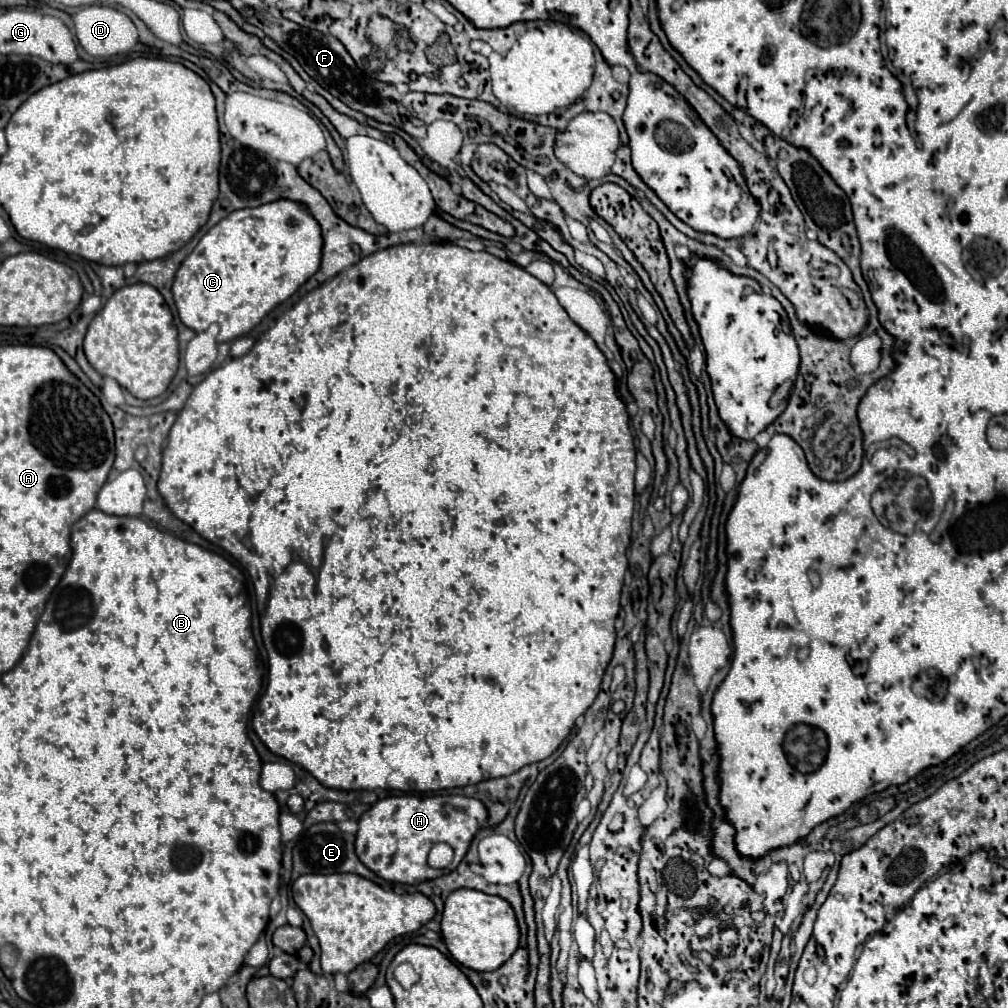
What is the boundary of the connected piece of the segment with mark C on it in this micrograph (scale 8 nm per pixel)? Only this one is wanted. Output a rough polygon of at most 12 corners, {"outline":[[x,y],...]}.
{"outline":[[233,211],[185,257],[183,325],[249,333],[319,269],[317,221]]}

